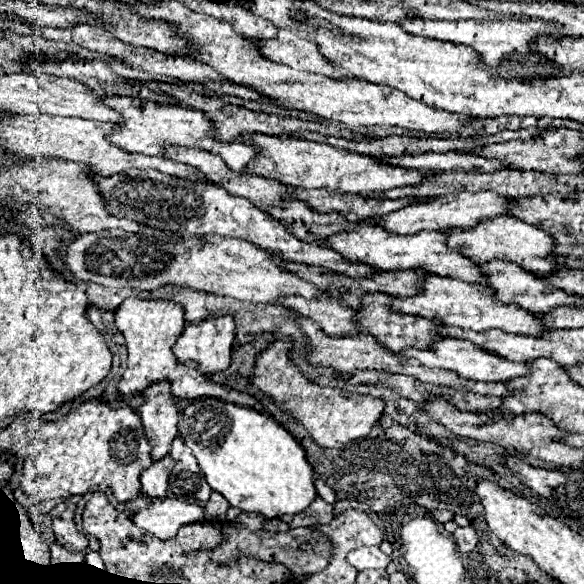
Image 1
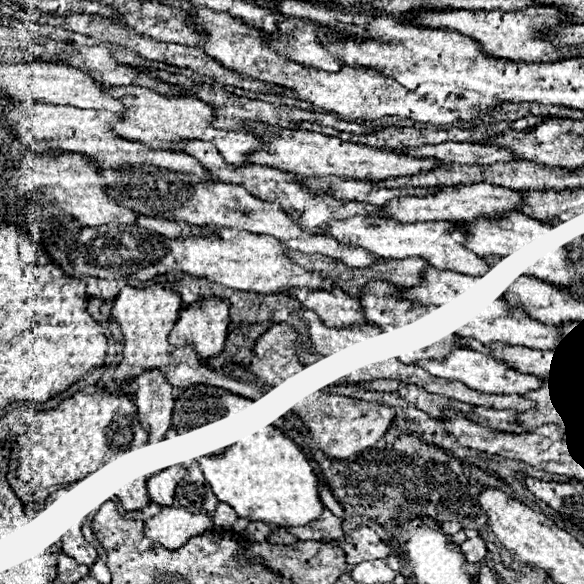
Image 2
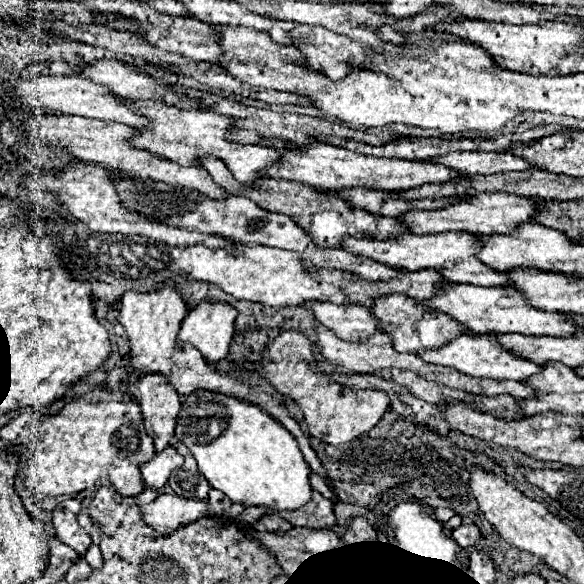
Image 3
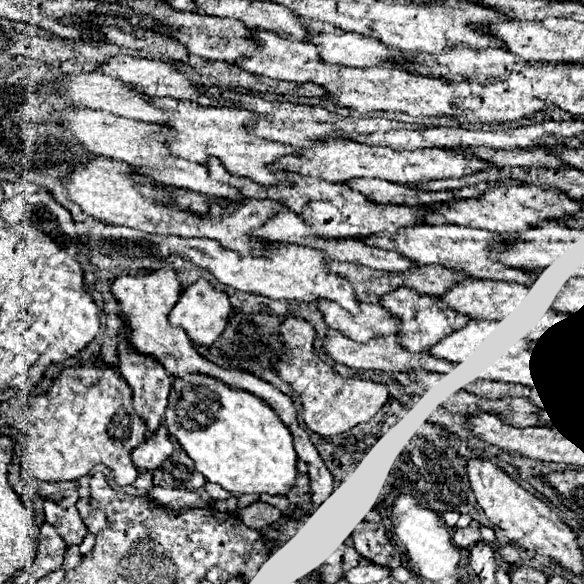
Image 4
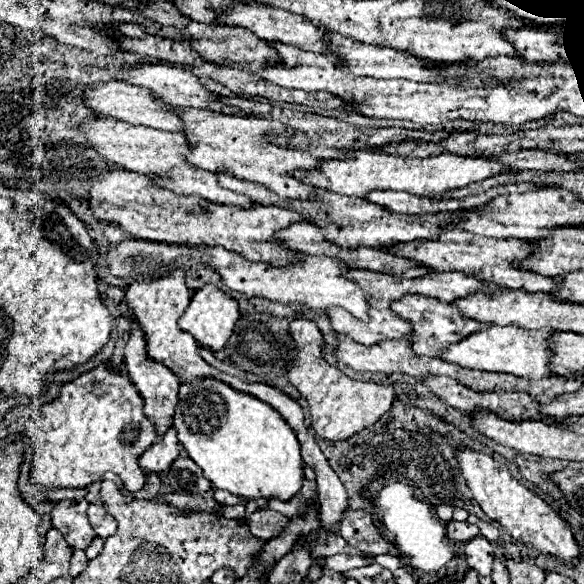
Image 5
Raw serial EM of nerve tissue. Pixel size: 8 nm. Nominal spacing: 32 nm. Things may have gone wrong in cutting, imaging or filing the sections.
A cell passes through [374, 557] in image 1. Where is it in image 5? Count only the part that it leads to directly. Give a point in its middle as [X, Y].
[343, 563]

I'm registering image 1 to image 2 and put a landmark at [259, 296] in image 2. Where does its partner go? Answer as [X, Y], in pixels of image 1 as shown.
[265, 307]

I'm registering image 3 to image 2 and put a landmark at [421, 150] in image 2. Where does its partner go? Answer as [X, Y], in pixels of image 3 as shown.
[427, 160]

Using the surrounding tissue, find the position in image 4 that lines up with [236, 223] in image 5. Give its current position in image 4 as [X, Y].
[229, 216]

